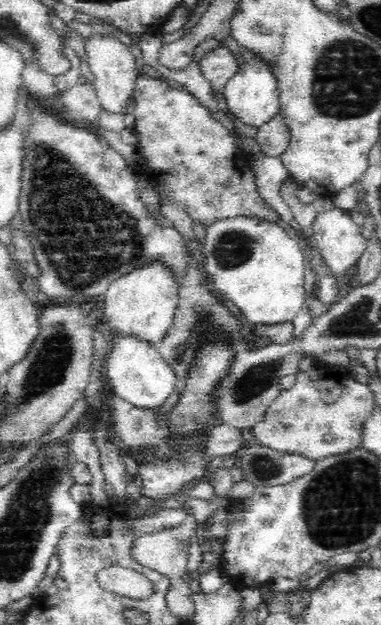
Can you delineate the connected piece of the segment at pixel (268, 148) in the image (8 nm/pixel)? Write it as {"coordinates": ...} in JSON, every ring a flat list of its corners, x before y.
{"coordinates":[[280,113,258,128,256,141,267,156,279,157,287,150,290,128]]}

